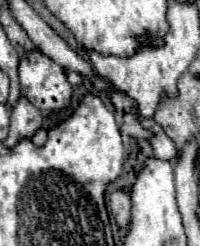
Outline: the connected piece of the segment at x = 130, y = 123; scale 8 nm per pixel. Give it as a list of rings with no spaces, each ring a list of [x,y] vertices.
[[[123,115],[123,131],[125,131],[127,135],[131,135],[131,137],[143,137],[143,139],[151,137],[151,133],[145,131],[133,115]]]

